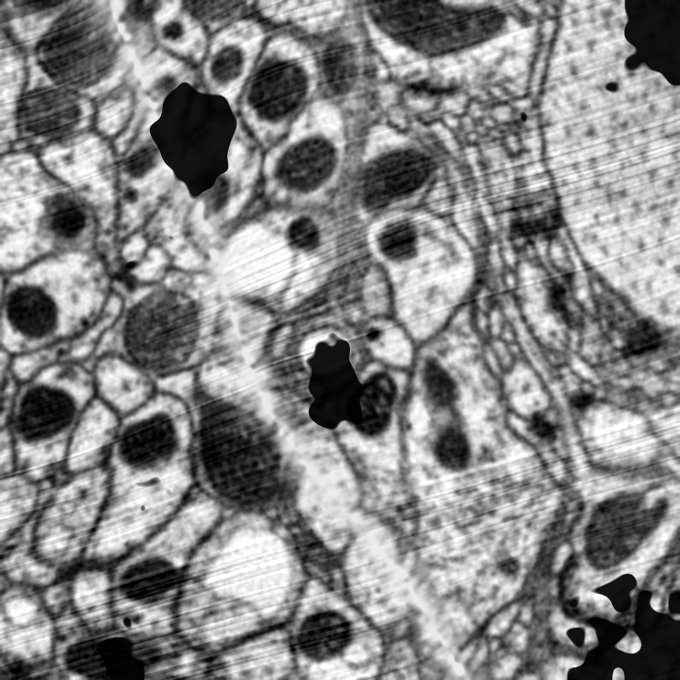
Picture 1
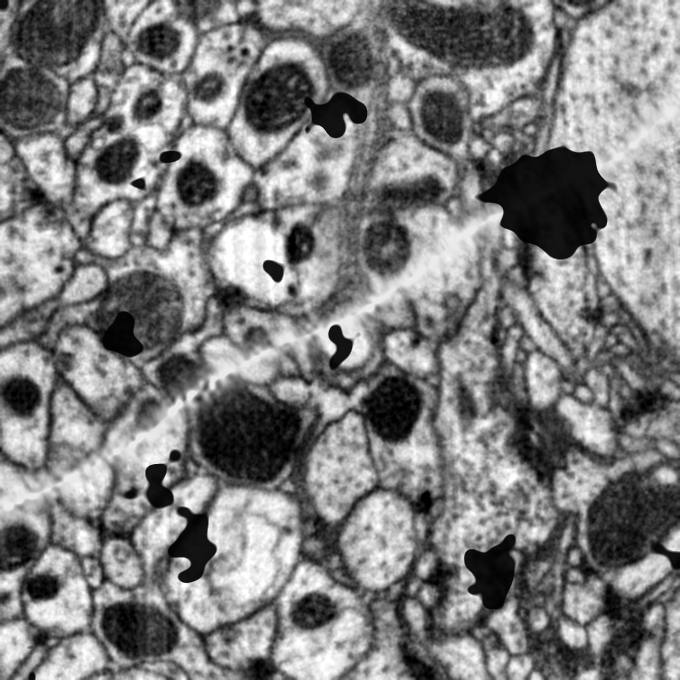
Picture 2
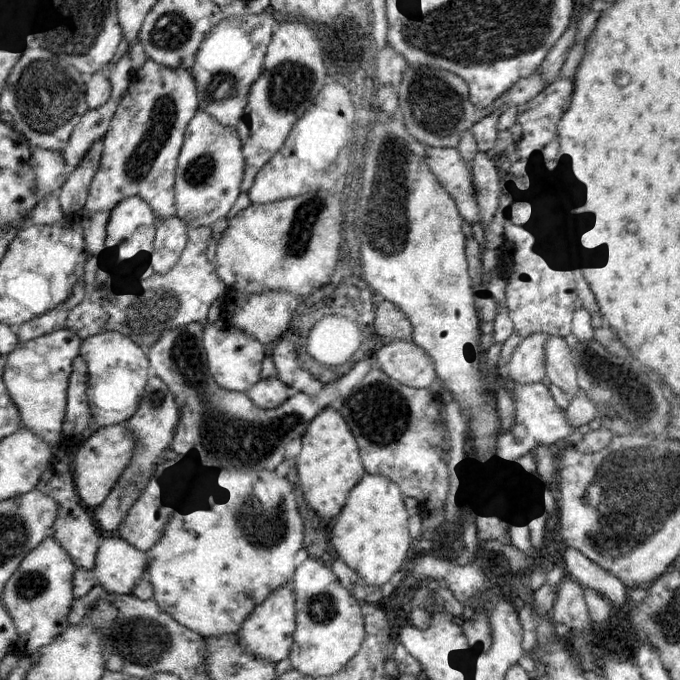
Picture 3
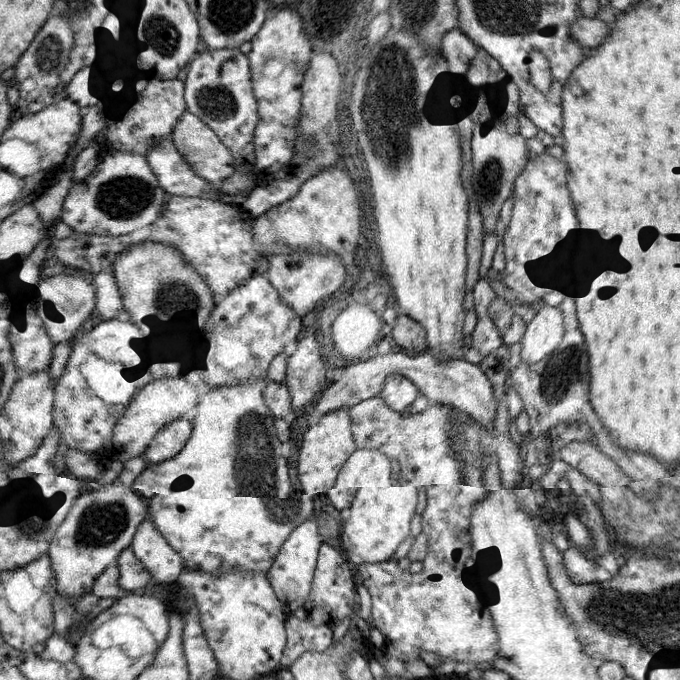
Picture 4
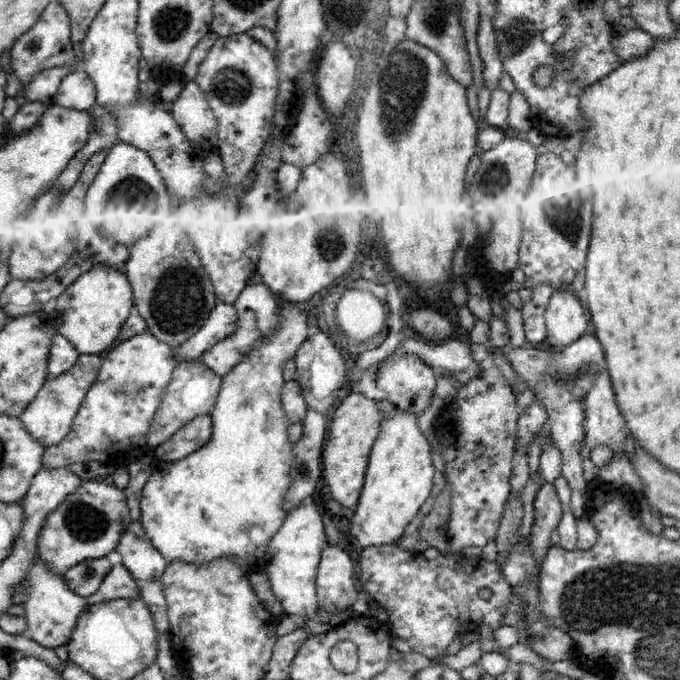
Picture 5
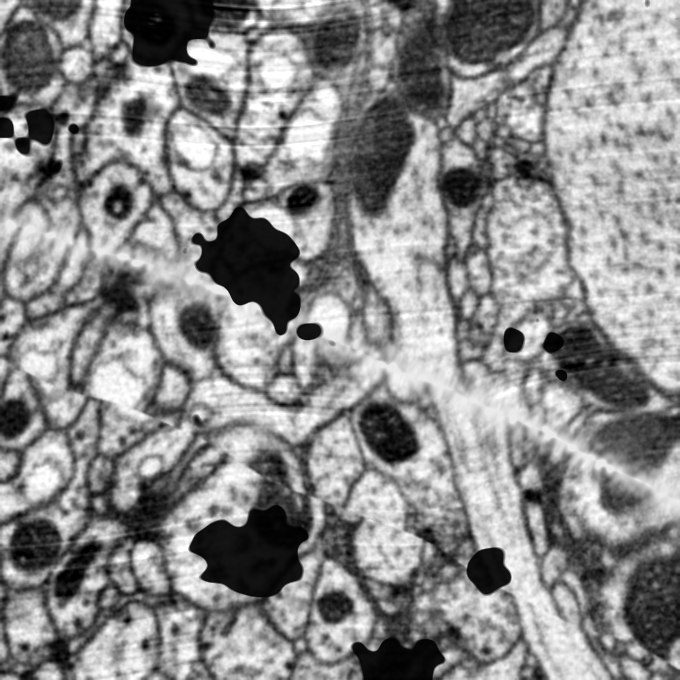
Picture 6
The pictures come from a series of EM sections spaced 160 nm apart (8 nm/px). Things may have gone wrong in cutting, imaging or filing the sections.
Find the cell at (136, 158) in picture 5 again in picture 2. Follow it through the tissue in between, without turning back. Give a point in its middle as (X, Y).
(110, 235)

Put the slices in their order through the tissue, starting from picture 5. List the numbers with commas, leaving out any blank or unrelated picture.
5, 4, 6, 3, 2, 1

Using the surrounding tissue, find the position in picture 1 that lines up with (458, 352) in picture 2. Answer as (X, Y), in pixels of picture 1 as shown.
(444, 349)

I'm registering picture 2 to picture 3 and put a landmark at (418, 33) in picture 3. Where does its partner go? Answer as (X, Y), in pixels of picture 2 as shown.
(429, 30)

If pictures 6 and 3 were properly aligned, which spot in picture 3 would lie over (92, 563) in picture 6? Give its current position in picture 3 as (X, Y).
(63, 548)

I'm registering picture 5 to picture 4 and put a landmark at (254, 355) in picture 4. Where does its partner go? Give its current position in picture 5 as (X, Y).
(263, 357)

